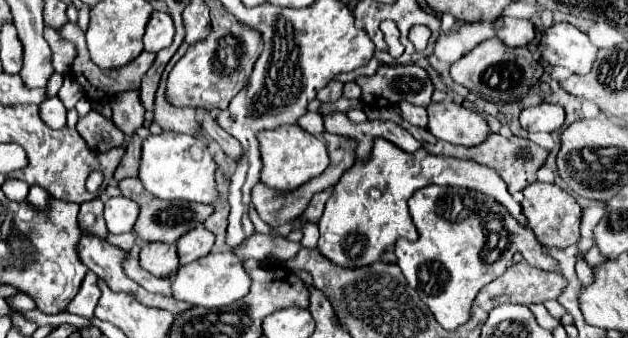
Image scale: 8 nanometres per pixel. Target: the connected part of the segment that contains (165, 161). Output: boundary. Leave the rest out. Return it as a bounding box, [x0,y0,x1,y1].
[139,131,217,203]

